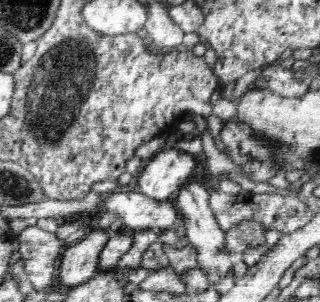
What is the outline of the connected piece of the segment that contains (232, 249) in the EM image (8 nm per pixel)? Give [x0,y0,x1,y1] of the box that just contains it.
[225,221,266,257]

